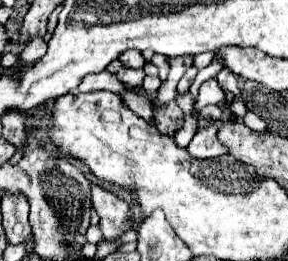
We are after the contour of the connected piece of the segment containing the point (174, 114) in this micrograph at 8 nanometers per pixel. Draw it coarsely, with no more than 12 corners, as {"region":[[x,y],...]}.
{"region":[[176,103],[154,111],[156,129],[174,135],[184,121]]}

